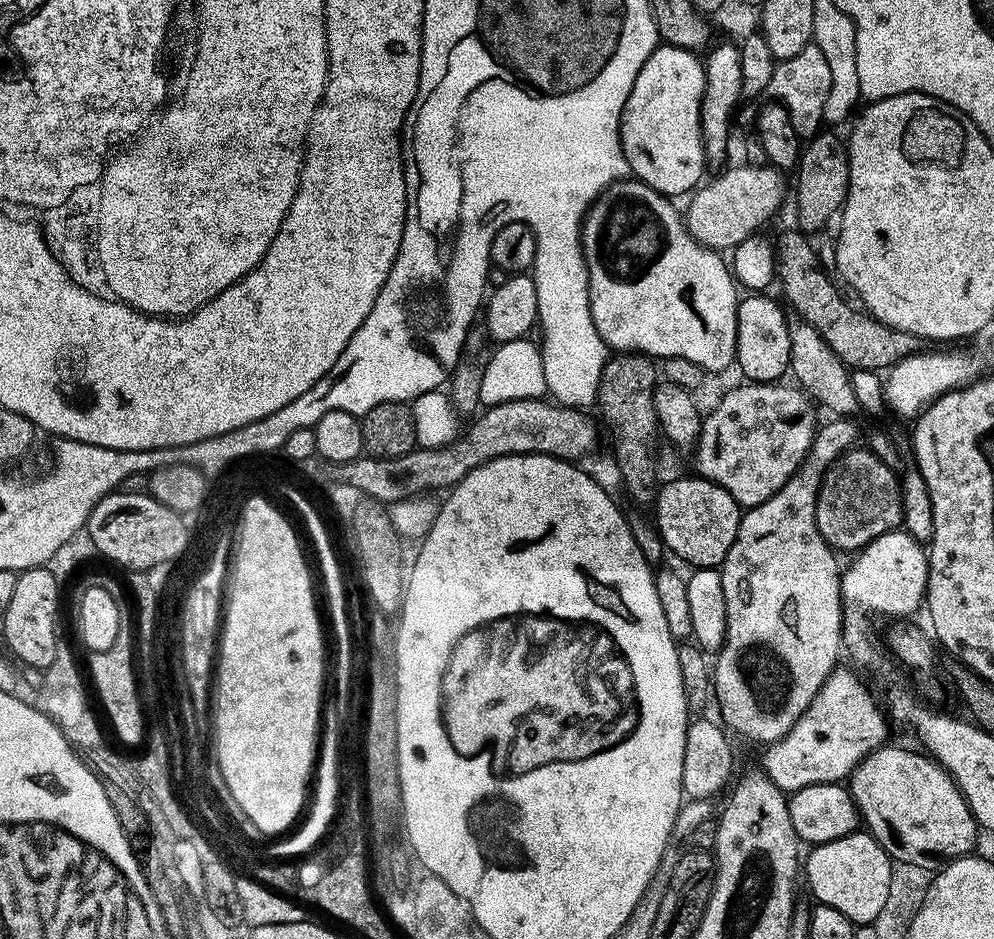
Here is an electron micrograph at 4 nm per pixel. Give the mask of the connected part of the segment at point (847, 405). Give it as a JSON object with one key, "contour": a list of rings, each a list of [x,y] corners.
{"contour":[[[792,322],[788,325],[790,334],[790,364],[789,371],[795,383],[811,396],[815,403],[820,403],[831,415],[848,418],[857,409],[860,403],[854,394],[851,373],[843,361],[827,346],[821,335],[812,326],[803,322]]]}

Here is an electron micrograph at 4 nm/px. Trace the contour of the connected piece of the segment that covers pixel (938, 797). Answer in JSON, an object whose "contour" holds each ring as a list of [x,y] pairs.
{"contour":[[[881,746],[876,751],[871,752],[866,759],[861,760],[850,773],[850,791],[853,800],[856,801],[856,806],[860,810],[862,817],[863,827],[866,829],[869,836],[873,836],[881,846],[887,850],[889,856],[893,861],[900,861],[902,863],[918,863],[920,865],[931,865],[931,860],[936,860],[939,856],[948,856],[944,858],[959,858],[967,856],[973,851],[972,848],[976,844],[976,832],[978,833],[978,825],[976,819],[973,818],[971,810],[968,808],[968,804],[964,801],[964,796],[960,792],[960,787],[957,786],[955,780],[953,780],[951,774],[943,768],[943,766],[933,760],[931,756],[925,754],[923,751],[917,750],[917,752],[911,752],[908,748],[888,748],[889,746]]]}

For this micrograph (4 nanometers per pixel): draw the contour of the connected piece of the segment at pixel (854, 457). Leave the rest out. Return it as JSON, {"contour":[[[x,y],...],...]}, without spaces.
{"contour":[[[856,446],[845,452],[828,469],[816,498],[816,525],[828,547],[852,554],[874,538],[897,531],[904,522],[901,487],[897,473],[884,466],[869,448]]]}

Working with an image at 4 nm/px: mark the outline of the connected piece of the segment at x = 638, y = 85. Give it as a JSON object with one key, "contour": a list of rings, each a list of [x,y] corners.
{"contour":[[[667,42],[656,47],[634,78],[634,86],[624,107],[624,117],[620,120],[620,145],[631,175],[669,198],[677,198],[683,192],[691,193],[701,183],[700,175],[703,174],[704,162],[706,163],[703,130],[700,128],[704,65],[701,57],[696,56],[699,55],[695,51],[677,48],[675,44]]]}

